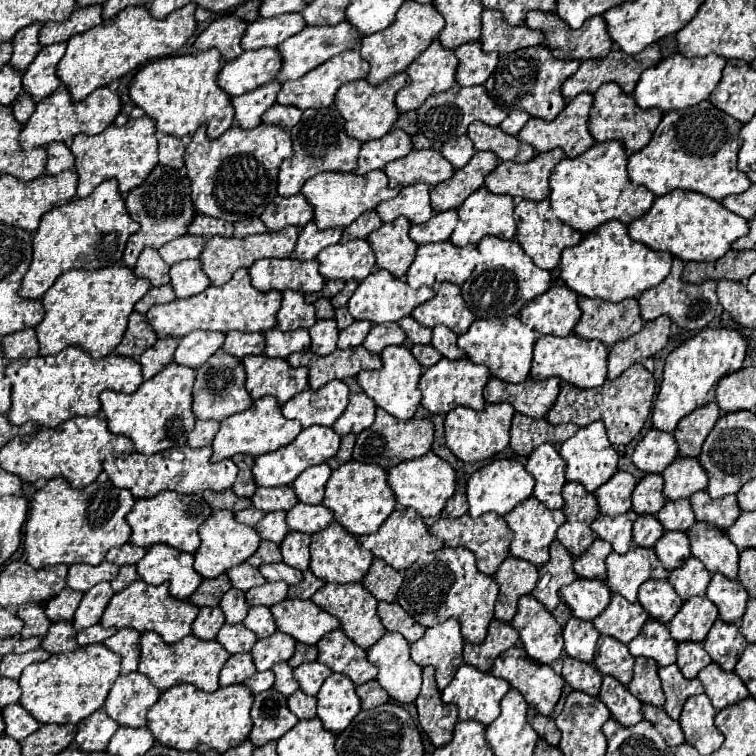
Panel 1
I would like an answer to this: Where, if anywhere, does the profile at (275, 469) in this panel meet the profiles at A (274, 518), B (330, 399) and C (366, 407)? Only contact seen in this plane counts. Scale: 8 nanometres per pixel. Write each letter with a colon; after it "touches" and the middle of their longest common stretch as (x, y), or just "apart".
A: apart
B: touches (318, 424)
C: touches (337, 431)

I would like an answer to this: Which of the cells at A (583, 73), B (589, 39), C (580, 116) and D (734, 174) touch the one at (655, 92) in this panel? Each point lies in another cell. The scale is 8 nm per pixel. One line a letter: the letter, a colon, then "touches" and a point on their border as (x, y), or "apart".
A: touches (641, 73)
B: apart
C: apart
D: touches (686, 107)

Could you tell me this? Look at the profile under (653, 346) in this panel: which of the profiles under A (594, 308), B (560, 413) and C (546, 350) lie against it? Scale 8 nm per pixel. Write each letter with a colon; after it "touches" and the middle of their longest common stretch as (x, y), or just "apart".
A: touches (628, 337)
B: touches (624, 371)
C: touches (607, 363)

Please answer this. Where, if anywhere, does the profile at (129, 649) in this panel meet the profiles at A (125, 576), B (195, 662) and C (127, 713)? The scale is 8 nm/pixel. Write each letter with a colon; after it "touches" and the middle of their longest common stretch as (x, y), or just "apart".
A: apart
B: touches (139, 651)
C: touches (129, 672)

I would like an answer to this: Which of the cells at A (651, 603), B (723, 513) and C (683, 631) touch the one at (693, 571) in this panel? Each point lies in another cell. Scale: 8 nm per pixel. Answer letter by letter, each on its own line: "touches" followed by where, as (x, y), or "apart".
A: touches (674, 590)
B: apart
C: touches (694, 595)

